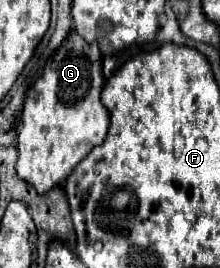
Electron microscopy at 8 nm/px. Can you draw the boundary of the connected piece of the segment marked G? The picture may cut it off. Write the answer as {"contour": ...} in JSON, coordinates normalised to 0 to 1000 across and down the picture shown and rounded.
{"contour":[[[318,123],[300,153],[255,183],[255,198],[209,228],[191,280],[127,332],[109,407],[100,407],[100,466],[82,489],[82,608],[73,646],[91,668],[136,683],[173,720],[218,720],[245,690],[300,675],[300,660],[336,638],[336,623],[473,526],[491,496],[500,429],[491,407],[455,377],[455,347],[473,325],[464,280],[464,198],[445,168],[391,160],[355,123]]]}

